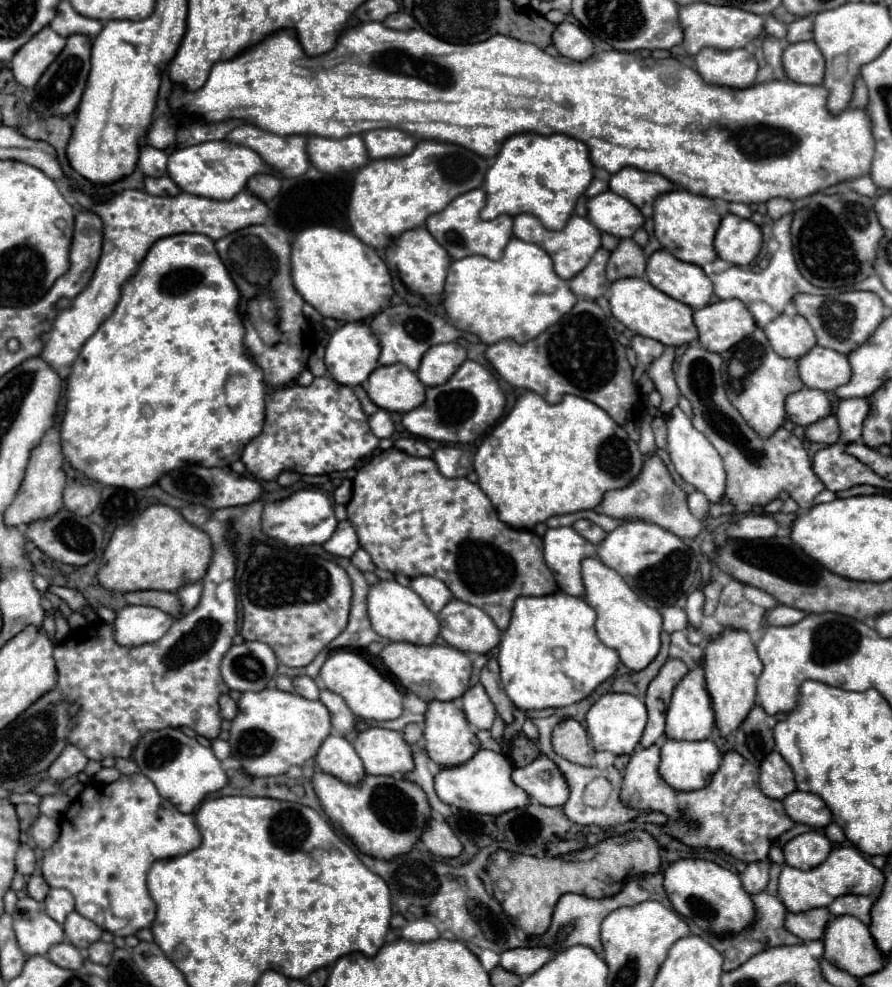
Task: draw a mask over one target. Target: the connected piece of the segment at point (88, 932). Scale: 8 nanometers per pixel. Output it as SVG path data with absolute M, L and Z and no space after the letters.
M72 911L64 921L64 935L66 935L66 941L70 941L74 947L86 949L88 945L100 939L102 929L94 921Z

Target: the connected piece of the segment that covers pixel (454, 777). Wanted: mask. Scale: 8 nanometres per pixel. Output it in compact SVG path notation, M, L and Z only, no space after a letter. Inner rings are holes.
M480 749L464 765L442 767L434 777L434 787L436 787L438 797L448 805L454 805L458 809L472 811L472 813L500 815L510 809L528 805L528 795L518 785L512 783L512 777L510 777L512 769L514 769L514 765L510 763L510 759L506 755Z

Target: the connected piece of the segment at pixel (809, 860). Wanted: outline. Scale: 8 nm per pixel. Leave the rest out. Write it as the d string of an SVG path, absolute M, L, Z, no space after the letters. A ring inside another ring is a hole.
M808 831L790 839L782 849L786 865L792 865L794 869L814 869L820 865L820 861L824 861L824 857L828 857L830 851L832 843L828 837L816 831Z

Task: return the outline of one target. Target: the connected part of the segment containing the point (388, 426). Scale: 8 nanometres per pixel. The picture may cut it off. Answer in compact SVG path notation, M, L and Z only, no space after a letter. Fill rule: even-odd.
M378 409L378 411L370 417L370 427L372 427L372 431L374 431L374 435L376 435L378 439L390 437L390 435L394 433L394 423L392 423L392 419L390 419L390 415L388 415L386 409Z

